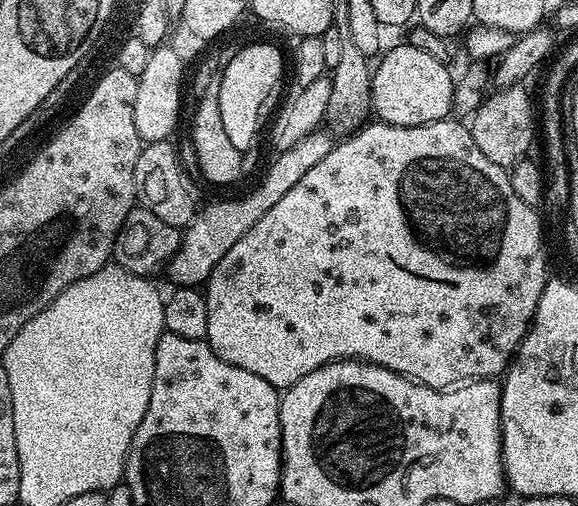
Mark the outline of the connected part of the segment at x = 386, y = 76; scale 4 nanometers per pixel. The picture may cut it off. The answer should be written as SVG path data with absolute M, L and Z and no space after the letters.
M401 42L397 48L386 52L379 57L380 65L375 65L372 74L372 112L375 119L394 126L422 126L445 119L452 112L454 87L454 76L448 73L449 65L407 42Z

